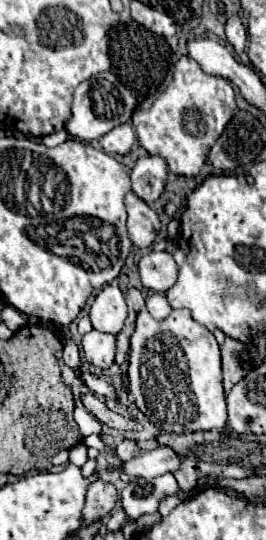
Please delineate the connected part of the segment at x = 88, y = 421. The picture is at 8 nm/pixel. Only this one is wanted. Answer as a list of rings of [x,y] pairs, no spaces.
[[[77,406],[75,408],[75,422],[79,426],[79,436],[85,438],[89,434],[101,434],[101,424],[97,422],[97,418],[87,412],[83,406]]]

